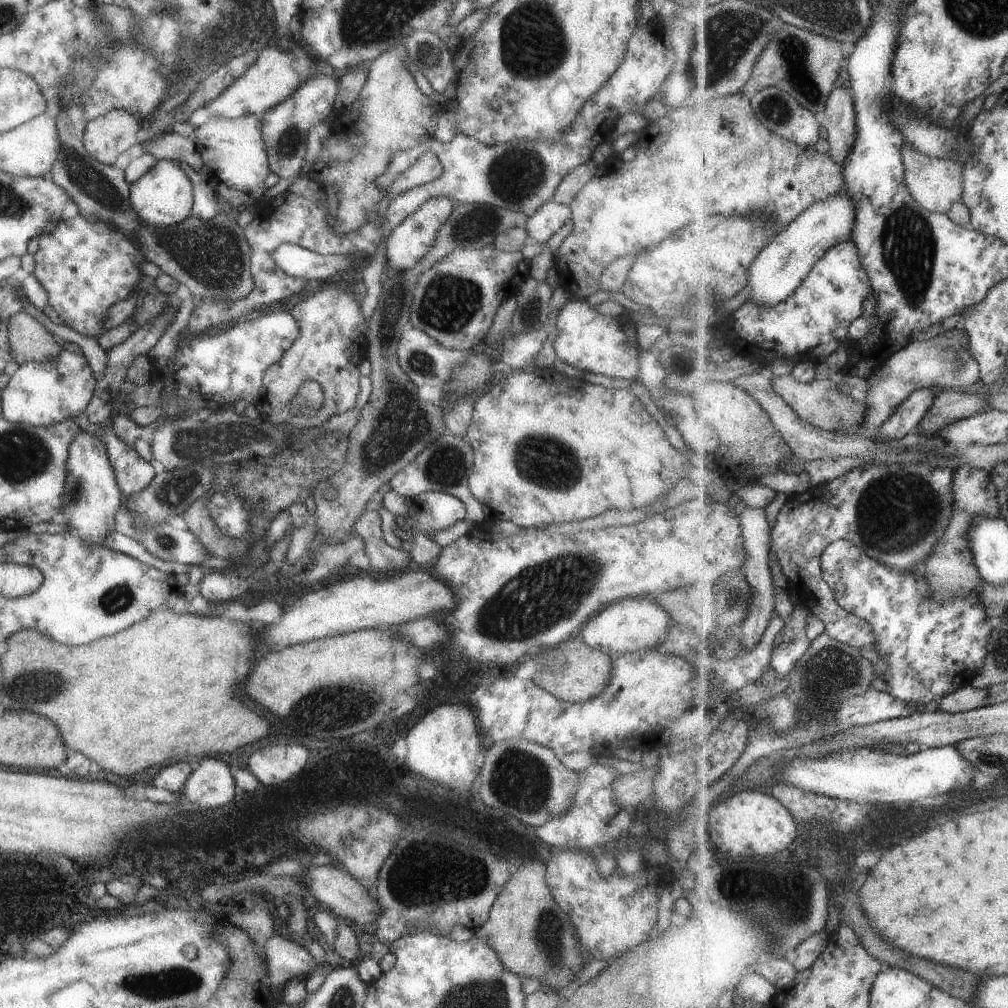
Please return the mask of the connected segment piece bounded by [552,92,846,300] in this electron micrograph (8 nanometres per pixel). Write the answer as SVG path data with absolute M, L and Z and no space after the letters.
M735 93L726 97L711 99L705 105L704 102L695 103L693 106L669 108L668 111L656 121L647 121L641 130L638 130L639 146L647 146L645 152L637 152L630 161L621 162L619 156L612 156L603 164L597 165L597 172L579 189L579 192L569 202L568 207L572 214L572 224L569 233L561 240L561 243L553 251L552 262L555 263L557 279L561 288L571 294L571 299L585 300L587 296L598 290L598 280L603 269L619 256L656 246L666 236L674 233L675 230L690 223L693 218L699 216L723 215L727 218L734 216L763 217L764 220L772 222L777 230L790 225L796 218L799 218L803 211L809 209L817 201L827 200L835 197L844 190L846 180L844 179L844 168L835 162L835 159L828 153L819 153L814 148L804 148L795 141L786 139L784 136L769 130L759 119L752 105L752 99L742 93Z

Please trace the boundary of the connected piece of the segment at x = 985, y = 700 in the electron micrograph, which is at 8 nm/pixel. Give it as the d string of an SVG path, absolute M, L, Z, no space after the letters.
M969 684L957 688L941 701L938 710L952 713L964 713L990 704L991 695L986 688L972 688Z

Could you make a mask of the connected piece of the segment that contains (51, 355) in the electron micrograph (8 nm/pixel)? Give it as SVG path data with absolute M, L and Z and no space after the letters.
M17 312L8 318L8 347L15 366L35 361L56 359L61 346L54 336L30 314Z

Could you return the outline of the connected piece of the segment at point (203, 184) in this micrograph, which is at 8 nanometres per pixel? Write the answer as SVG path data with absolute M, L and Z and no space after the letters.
M174 161L180 169L190 178L192 186L192 207L188 216L199 218L199 220L210 219L215 213L219 212L222 205L215 200L215 180L209 172L196 171L185 163Z

